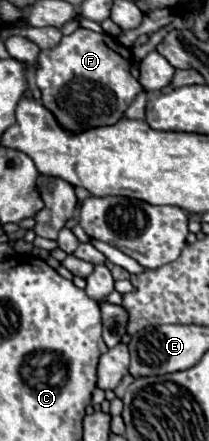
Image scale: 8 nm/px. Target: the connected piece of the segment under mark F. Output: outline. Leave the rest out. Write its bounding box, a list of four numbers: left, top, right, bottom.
[34,27,144,133]

